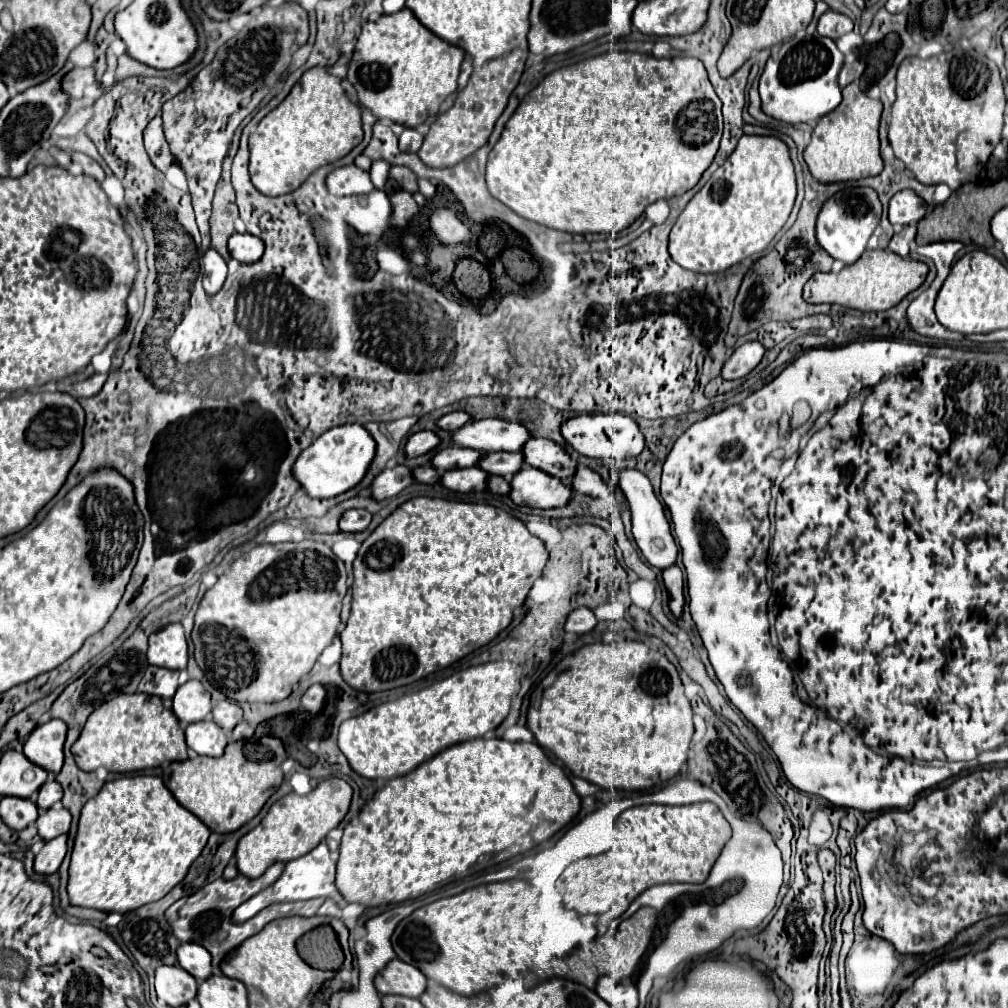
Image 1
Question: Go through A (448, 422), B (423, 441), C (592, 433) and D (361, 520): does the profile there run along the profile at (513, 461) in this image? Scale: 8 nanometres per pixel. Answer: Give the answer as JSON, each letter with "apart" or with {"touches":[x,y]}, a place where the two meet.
{"A":"apart","B":"apart","C":"apart","D":"apart"}

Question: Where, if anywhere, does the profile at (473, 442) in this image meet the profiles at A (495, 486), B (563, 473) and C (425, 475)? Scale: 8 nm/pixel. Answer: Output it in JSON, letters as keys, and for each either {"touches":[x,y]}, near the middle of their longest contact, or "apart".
{"A":"apart","B":{"touches":[523,443]},"C":"apart"}

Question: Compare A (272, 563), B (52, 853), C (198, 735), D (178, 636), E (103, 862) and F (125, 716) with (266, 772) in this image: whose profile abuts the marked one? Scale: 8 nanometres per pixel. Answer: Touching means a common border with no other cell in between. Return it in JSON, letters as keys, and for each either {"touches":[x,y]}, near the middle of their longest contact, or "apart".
{"A":"apart","B":"apart","C":{"touches":[209,756]},"D":"apart","E":{"touches":[187,809]},"F":{"touches":[181,760]}}

